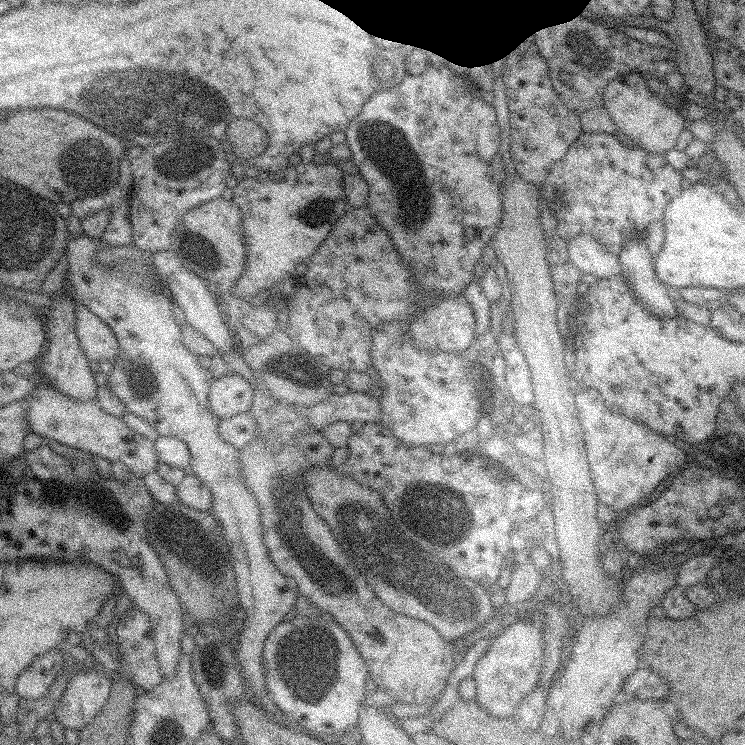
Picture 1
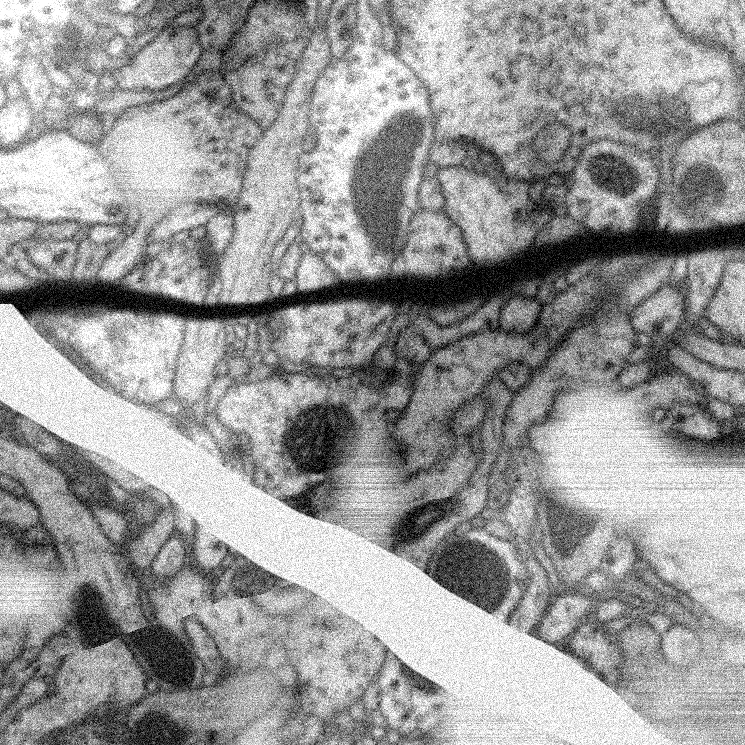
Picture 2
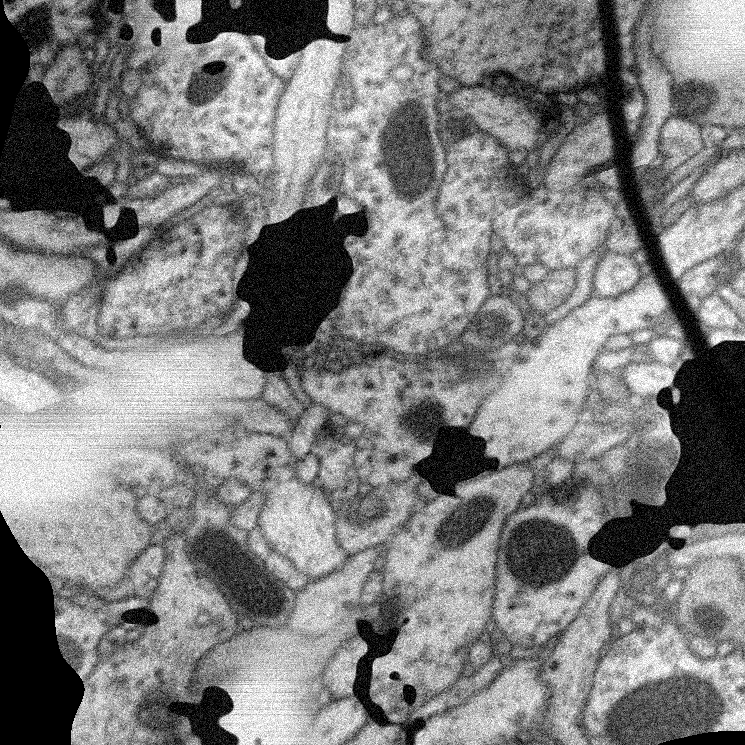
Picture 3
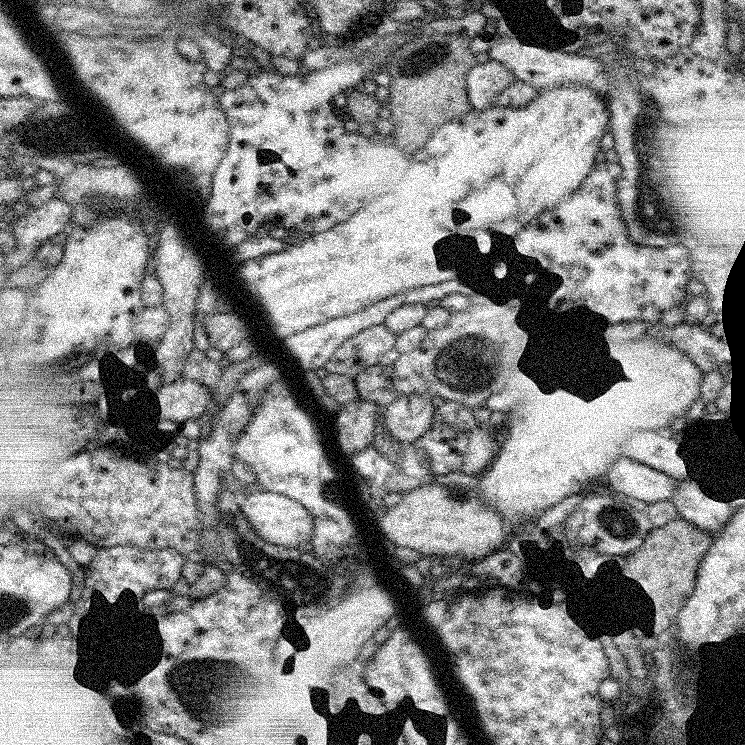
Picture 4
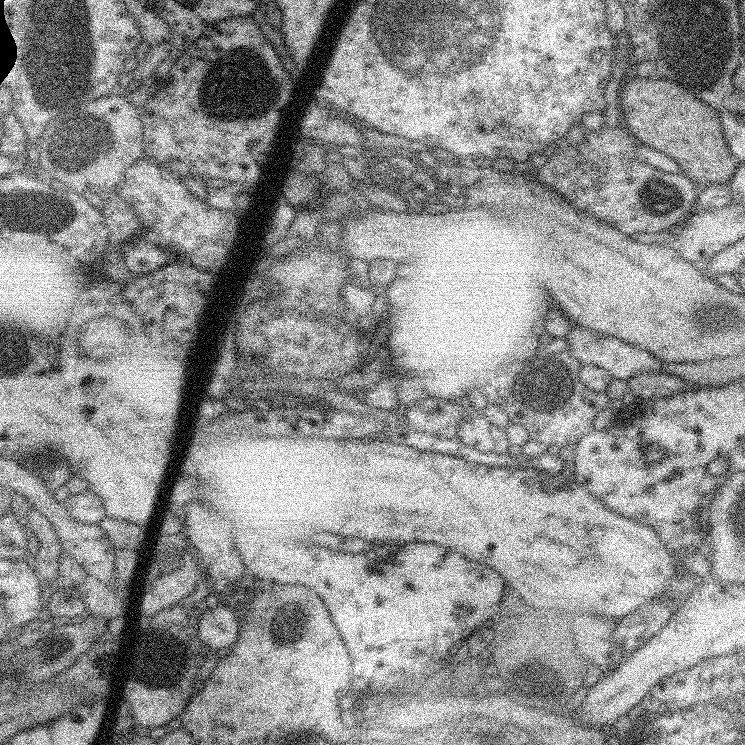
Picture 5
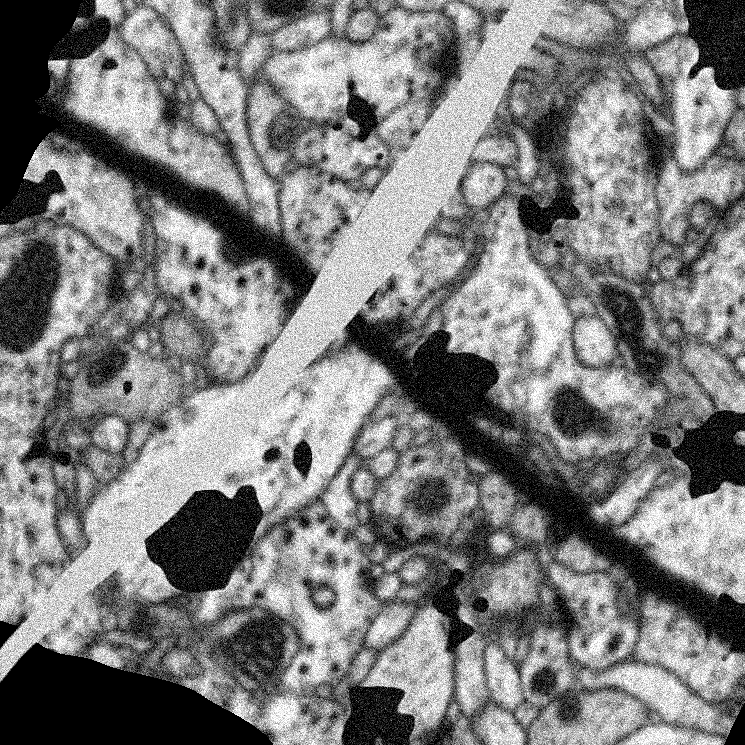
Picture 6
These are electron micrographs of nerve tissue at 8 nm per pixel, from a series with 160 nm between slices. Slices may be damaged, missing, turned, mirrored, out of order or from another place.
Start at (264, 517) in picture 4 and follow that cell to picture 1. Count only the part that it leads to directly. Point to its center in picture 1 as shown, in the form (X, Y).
(448, 326)

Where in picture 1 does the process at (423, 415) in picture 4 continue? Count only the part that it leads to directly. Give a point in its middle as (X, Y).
(232, 395)

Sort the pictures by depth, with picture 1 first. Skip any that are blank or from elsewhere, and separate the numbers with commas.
1, 2, 3, 6, 4, 5

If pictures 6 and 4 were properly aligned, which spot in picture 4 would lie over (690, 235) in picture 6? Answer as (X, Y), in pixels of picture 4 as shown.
(159, 591)

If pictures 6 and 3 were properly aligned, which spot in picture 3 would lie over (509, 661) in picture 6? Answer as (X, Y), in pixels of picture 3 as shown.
(721, 158)

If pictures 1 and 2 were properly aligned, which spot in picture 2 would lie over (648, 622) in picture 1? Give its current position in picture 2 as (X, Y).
(74, 570)

